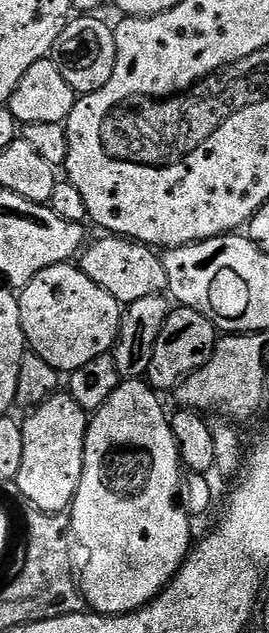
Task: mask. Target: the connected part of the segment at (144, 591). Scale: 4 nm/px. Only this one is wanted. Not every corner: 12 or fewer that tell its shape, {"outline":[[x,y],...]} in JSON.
{"outline":[[124,380],[85,438],[71,535],[99,615],[152,603],[191,516],[162,396]]}

